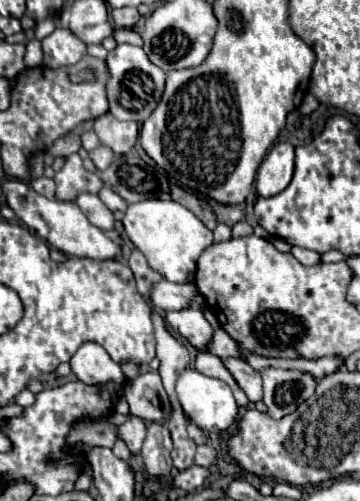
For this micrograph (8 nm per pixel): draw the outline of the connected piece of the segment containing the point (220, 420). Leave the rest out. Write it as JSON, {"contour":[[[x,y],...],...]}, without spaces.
{"contour":[[[187,368],[179,376],[179,380],[177,380],[177,396],[179,396],[179,402],[181,402],[183,410],[185,410],[185,414],[199,428],[203,428],[207,432],[223,432],[237,418],[237,404],[235,404],[235,398],[233,398],[231,388],[223,380],[203,376],[201,372],[195,372],[193,368]]]}

